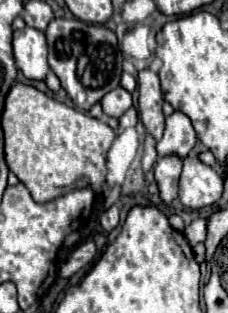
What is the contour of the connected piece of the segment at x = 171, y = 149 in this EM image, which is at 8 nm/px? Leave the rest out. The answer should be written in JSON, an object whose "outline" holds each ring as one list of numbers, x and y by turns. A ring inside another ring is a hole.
{"outline":[[174,112,166,118,166,130,162,140,156,144,158,156,170,156,176,154,178,158,186,158,188,152,196,144,196,132,190,124,190,118,182,112]]}

